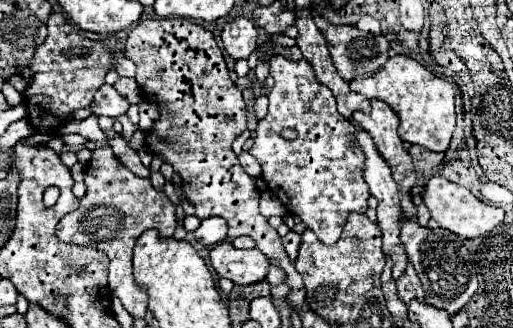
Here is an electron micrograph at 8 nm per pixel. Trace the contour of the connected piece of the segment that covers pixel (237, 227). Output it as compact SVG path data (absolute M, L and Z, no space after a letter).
M144 19L130 29L124 55L136 63L134 79L140 93L156 103L160 111L158 121L144 137L150 153L172 165L182 177L182 193L196 207L198 219L222 217L228 221L228 239L246 235L256 241L256 249L286 273L284 283L290 287L286 297L290 309L302 309L306 295L302 275L288 259L276 229L260 215L260 191L254 179L238 165L238 157L232 151L232 141L246 129L246 105L242 91L230 79L214 35L192 21Z

